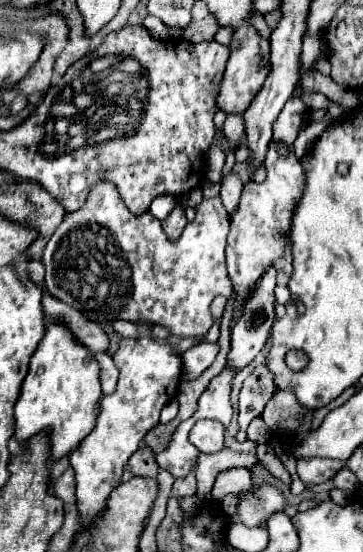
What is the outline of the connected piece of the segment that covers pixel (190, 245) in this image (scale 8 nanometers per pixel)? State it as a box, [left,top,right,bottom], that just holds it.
[43,182,233,342]

